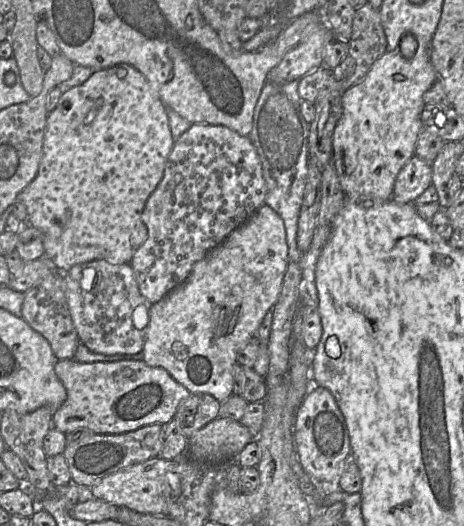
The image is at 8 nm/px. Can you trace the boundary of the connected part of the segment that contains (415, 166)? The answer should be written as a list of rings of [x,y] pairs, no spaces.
[[[414,155],[397,174],[392,199],[400,204],[414,203],[432,184],[431,164]]]

